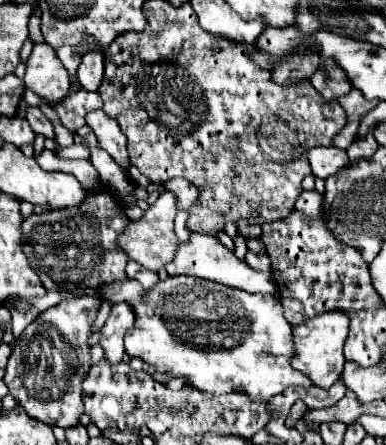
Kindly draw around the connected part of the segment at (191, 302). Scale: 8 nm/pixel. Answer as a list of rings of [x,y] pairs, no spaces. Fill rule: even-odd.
[[[169,276],[167,280],[157,282],[151,290],[145,290],[135,280],[113,282],[103,284],[101,292],[103,298],[111,300],[113,304],[121,300],[131,304],[137,320],[135,330],[125,336],[125,350],[131,356],[139,356],[157,366],[157,372],[171,370],[173,378],[185,376],[189,384],[207,394],[245,394],[253,400],[269,400],[289,386],[313,386],[305,374],[291,366],[295,356],[293,328],[283,316],[283,306],[273,300],[271,294],[251,294],[189,276]]]

